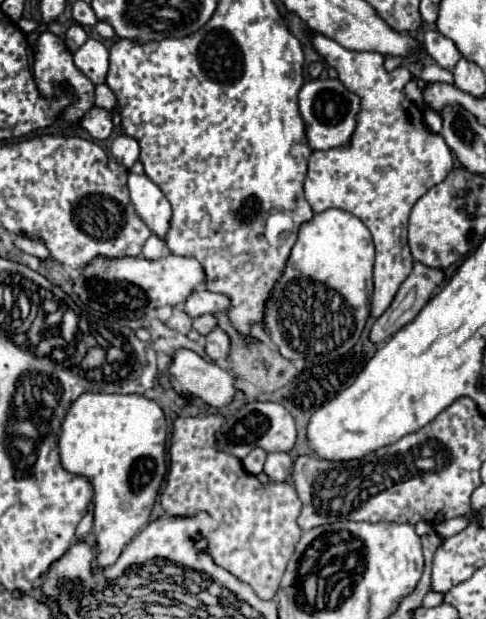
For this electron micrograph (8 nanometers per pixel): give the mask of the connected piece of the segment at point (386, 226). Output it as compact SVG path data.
M312 31L310 43L338 71L340 81L362 97L362 113L358 115L358 129L350 145L312 153L304 193L314 213L342 209L370 229L378 257L378 267L374 267L372 315L380 317L412 269L412 255L406 241L410 209L418 197L446 179L454 159L442 135L430 133L422 125L422 111L404 97L402 89L412 77L406 67L388 73L384 69L384 55L346 49L322 33Z

